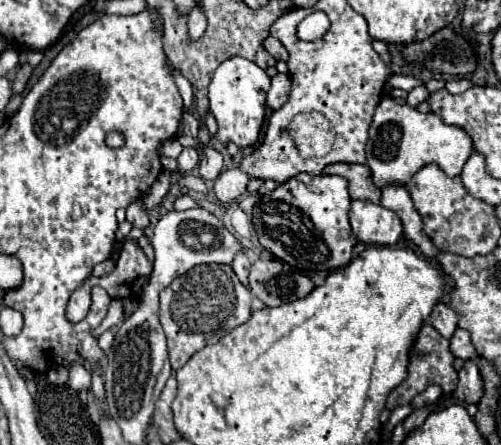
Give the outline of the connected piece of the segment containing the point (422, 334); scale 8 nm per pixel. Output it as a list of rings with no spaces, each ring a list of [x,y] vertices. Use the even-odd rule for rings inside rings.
[[[423,324],[423,328],[417,334],[417,340],[411,348],[411,354],[409,354],[409,376],[389,394],[387,408],[395,410],[397,406],[411,404],[411,400],[417,394],[421,394],[429,384],[439,384],[445,394],[453,392],[455,384],[457,384],[457,372],[453,368],[453,360],[455,360],[455,356],[449,350],[449,340],[445,340],[431,324]]]

